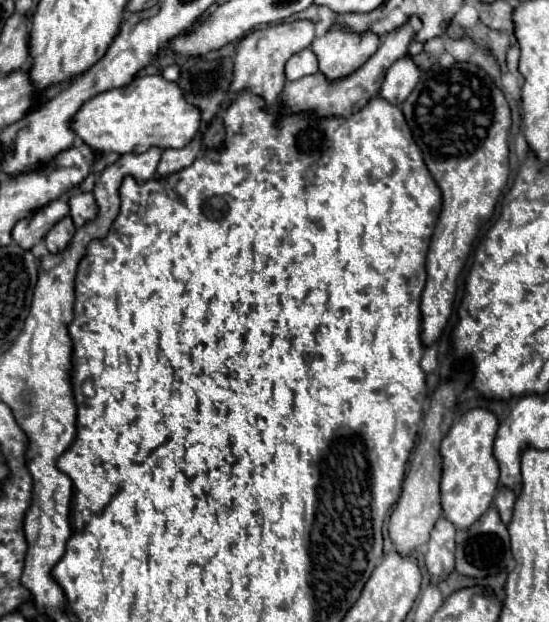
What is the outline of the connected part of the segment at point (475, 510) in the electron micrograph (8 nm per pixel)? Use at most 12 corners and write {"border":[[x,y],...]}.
{"border":[[473,408],[441,440],[441,510],[457,530],[493,502],[495,414]]}

